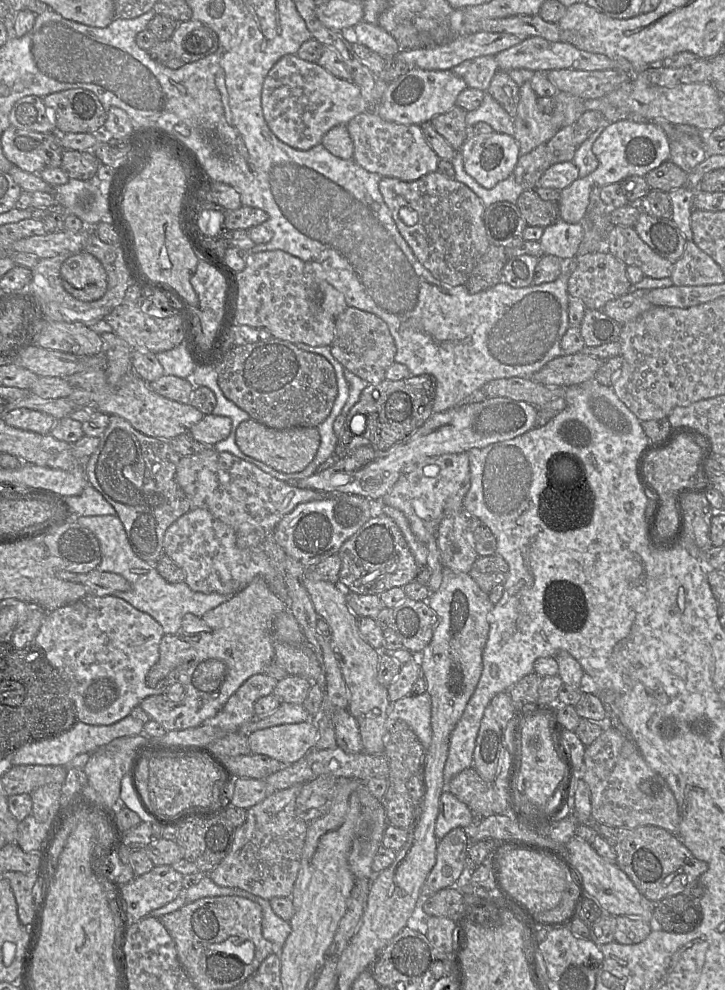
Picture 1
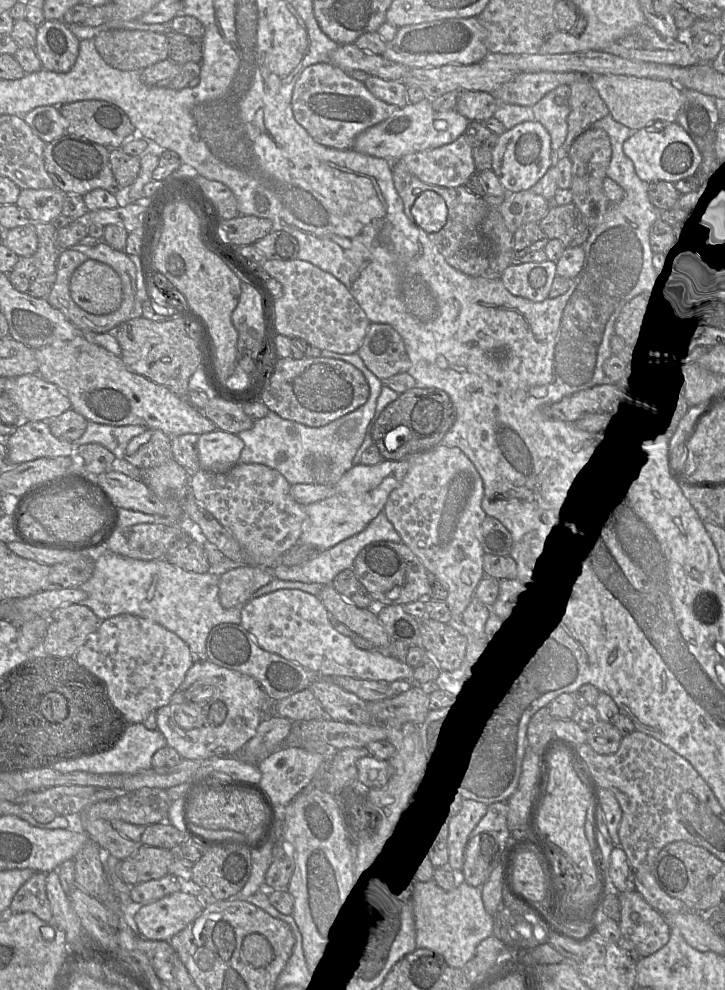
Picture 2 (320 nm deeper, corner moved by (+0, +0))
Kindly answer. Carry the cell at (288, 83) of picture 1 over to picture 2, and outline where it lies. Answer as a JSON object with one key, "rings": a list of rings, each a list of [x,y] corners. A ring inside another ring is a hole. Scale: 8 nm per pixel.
{"rings":[[[317,63],[306,67],[295,83],[292,98],[295,120],[319,144],[337,150],[352,149],[355,138],[369,127],[389,118],[398,107],[376,98],[364,83],[351,78],[345,71],[330,63]]]}

